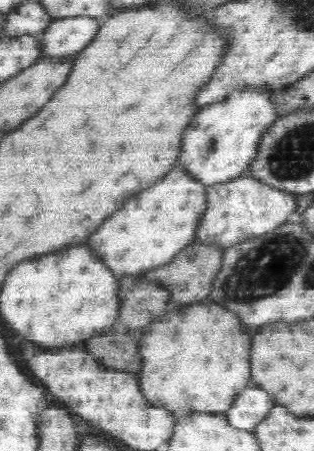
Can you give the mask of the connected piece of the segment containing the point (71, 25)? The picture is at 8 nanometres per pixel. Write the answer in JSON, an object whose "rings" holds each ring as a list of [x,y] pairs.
{"rings":[[[75,16],[53,19],[37,35],[41,58],[71,60],[97,33],[100,19]]]}

